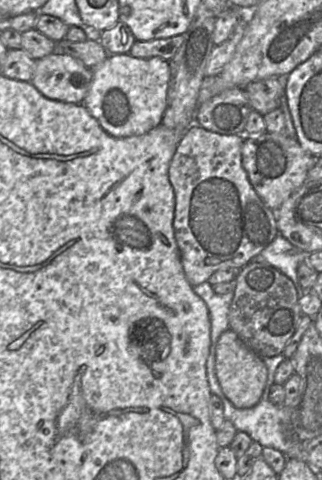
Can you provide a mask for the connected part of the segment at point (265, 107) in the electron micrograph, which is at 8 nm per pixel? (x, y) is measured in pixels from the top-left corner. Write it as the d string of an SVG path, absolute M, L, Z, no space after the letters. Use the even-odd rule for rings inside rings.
M276 77L257 80L244 86L251 107L262 116L281 106L285 88Z

